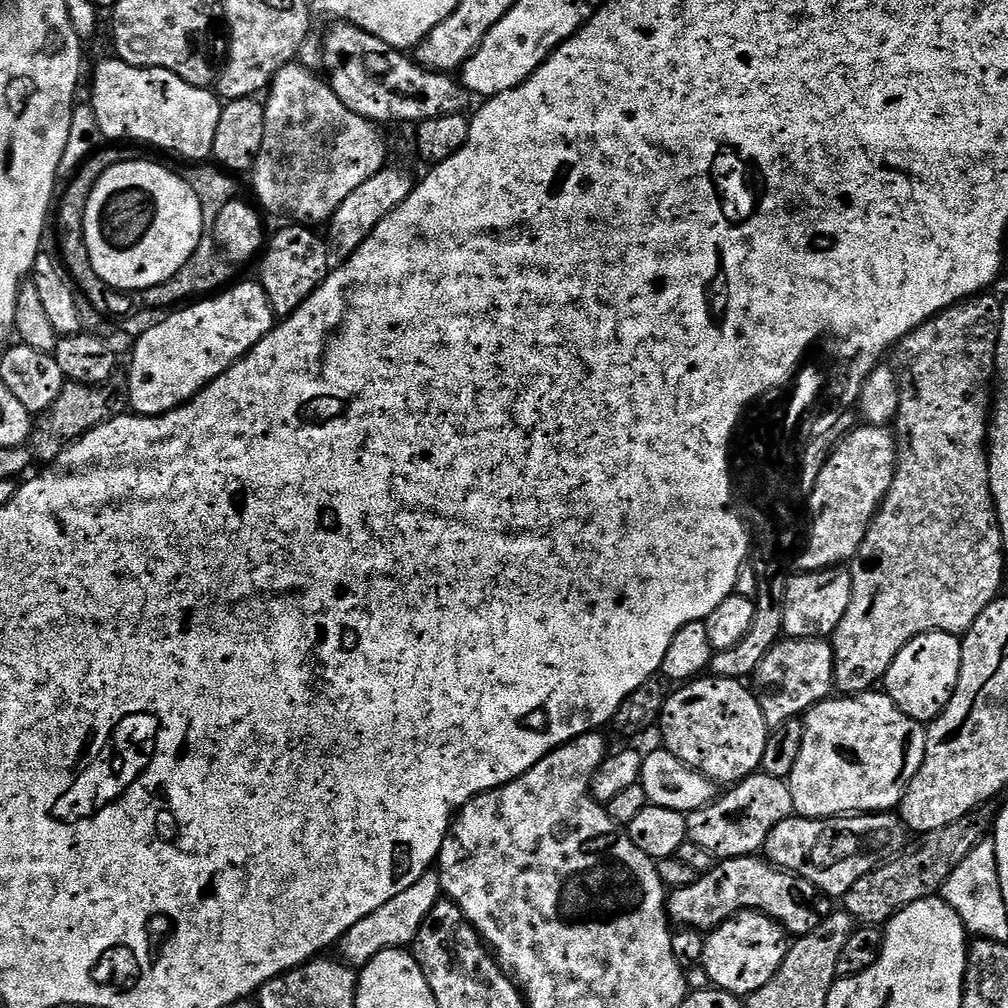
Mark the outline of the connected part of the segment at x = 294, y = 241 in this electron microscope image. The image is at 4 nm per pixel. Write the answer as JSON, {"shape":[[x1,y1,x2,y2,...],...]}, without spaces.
{"shape":[[292,222,289,228,281,232,271,233,260,260,260,276,258,282,266,290,268,301,272,304,273,313,283,318,290,315,314,290,327,278,330,265,328,263,328,246,323,235,311,232,311,227,300,222]]}

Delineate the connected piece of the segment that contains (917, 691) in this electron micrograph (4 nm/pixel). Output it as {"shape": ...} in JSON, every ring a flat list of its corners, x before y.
{"shape":[[927,632,925,636,917,636,914,641,916,653,912,656,912,665,908,668,908,681,898,695,898,703,910,718,921,722,939,721,948,708,948,704,957,695,956,687,960,684,960,671,966,665,966,653,959,635,950,632]]}

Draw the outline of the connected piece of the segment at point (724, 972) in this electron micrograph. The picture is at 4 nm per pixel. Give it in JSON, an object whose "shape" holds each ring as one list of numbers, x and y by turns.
{"shape":[[755,910,741,912,739,916,730,919,720,925,707,937,707,955,712,961,708,964,708,976,713,980,715,987,722,992,730,992,733,996,741,998,751,997,762,986,766,986,776,976,776,971,782,966,782,962,788,957,790,936,784,925,773,920,771,916,765,916]]}

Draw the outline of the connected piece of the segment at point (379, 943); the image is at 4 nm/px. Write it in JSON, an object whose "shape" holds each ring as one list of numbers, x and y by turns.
{"shape":[[430,870,414,886,410,886,402,894,398,894,390,902,386,902,374,914,362,918,339,941,339,955,353,966,363,966,372,961,382,950,391,948,408,948,417,943,424,923,432,915,436,904,442,899,442,881,439,871]]}

